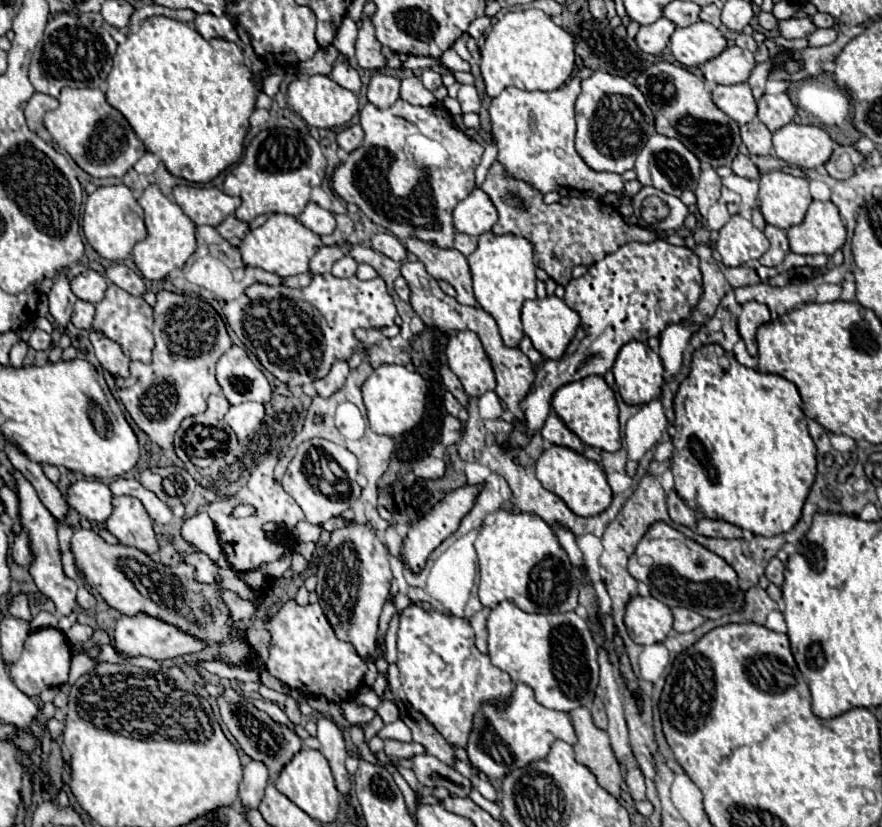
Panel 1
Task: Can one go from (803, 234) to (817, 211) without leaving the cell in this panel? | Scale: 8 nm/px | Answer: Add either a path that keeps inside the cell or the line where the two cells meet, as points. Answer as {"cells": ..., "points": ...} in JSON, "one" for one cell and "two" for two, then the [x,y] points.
{"cells":"one","points":[[811,221]]}

